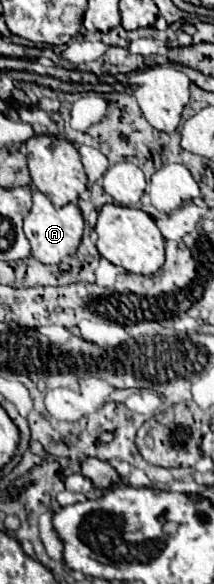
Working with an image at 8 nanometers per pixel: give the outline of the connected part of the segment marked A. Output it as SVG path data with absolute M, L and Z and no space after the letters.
M33 190L33 208L23 220L23 230L27 240L31 242L31 256L43 264L59 264L63 258L75 254L81 236L83 236L83 216L75 204L67 204L63 208L55 208L51 200Z

